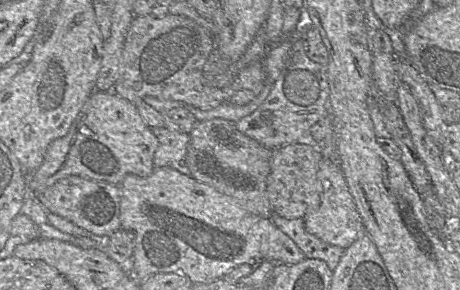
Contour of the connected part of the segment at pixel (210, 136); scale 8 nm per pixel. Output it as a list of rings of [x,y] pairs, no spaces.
[[[223,118],[196,122],[188,135],[186,164],[190,170],[190,176],[201,183],[209,185],[219,193],[233,198],[251,214],[270,219],[273,211],[267,197],[266,181],[270,173],[270,159],[273,150],[262,146],[254,139],[240,132],[235,122]]]

